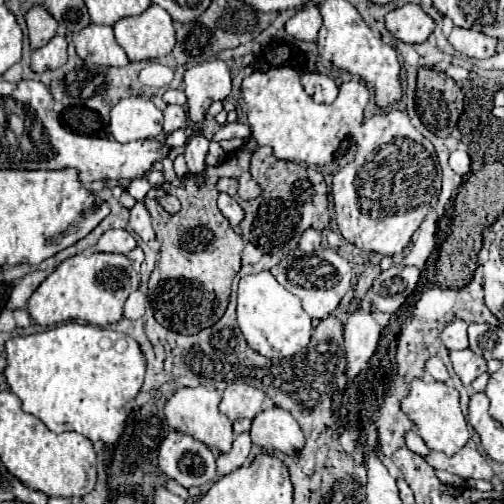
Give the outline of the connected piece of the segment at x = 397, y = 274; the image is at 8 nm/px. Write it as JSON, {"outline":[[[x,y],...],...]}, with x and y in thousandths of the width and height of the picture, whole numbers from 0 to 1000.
{"outline":[[[786,526],[770,538],[758,538],[742,558],[738,569],[726,585],[734,597],[734,609],[754,621],[786,621],[810,585],[821,577],[825,562],[833,550],[833,534],[825,530],[806,530],[806,526]]]}

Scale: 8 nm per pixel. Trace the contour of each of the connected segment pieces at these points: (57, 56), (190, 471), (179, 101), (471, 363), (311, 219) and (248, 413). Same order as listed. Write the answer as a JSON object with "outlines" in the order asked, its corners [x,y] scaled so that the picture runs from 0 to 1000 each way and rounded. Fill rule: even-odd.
{"outlines":[[[[111,69],[103,73],[87,93],[71,97],[63,105],[63,121],[60,121],[60,137],[71,145],[87,145],[95,137],[115,137],[119,129],[131,125],[131,77]]],[[[337,855],[333,867],[321,875],[313,895],[313,923],[329,938],[329,946],[349,950],[365,966],[405,966],[429,950],[429,907],[421,891],[409,887],[401,875],[385,871],[381,863],[357,855]]],[[[333,177],[333,181],[321,188],[321,196],[325,196],[329,204],[345,204],[345,208],[365,208],[365,204],[369,204],[369,188],[365,188],[361,177]]],[[[917,692],[917,696],[893,696],[893,716],[913,748],[917,764],[933,764],[948,744],[964,736],[964,716],[960,708],[948,708],[937,692]]],[[[512,292],[496,319],[496,343],[500,355],[520,371],[520,387],[504,399],[484,399],[468,383],[468,359],[464,355],[440,355],[433,359],[433,375],[456,383],[472,407],[484,415],[484,435],[476,442],[480,470],[508,486],[524,502],[575,502],[591,490],[591,478],[599,462],[615,450],[627,458],[643,458],[655,442],[655,419],[651,419],[651,371],[643,363],[639,343],[623,339],[619,331],[603,331],[579,319],[548,315],[536,292]],[[520,403],[536,403],[536,423],[512,423]]],[[[456,760],[444,776],[444,792],[437,800],[437,815],[456,831],[468,835],[476,827],[504,831],[520,819],[528,804],[528,780],[488,764],[488,760]]]]}

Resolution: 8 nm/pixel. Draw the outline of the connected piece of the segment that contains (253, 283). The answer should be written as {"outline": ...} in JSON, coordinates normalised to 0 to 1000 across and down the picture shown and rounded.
{"outline":[[[536,538],[492,546],[472,565],[472,645],[496,692],[532,708],[563,712],[607,692],[619,665],[611,621],[599,613],[591,589],[571,581]]]}

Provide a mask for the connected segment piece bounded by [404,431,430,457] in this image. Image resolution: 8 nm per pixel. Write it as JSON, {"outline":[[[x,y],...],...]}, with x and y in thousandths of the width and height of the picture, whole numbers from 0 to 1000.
{"outline":[[[806,855],[806,863],[802,863],[802,871],[806,871],[806,887],[813,891],[813,895],[821,895],[821,899],[829,899],[829,903],[845,903],[845,899],[853,899],[853,891],[845,887],[845,879],[821,859],[821,855]]]}

